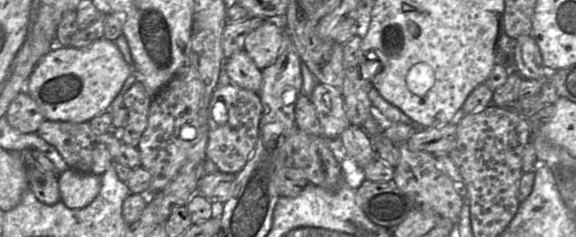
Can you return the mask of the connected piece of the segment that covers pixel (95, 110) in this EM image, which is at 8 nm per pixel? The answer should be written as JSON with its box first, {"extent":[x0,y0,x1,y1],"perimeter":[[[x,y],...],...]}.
{"extent":[26,32,134,123],"perimeter":[[[56,32],[55,46],[41,59],[41,61],[34,68],[26,84],[26,92],[37,103],[41,114],[44,116],[46,120],[68,121],[68,122],[75,122],[75,123],[89,122],[93,117],[109,110],[111,103],[119,94],[124,82],[133,72],[134,72],[134,67],[131,67],[128,63],[126,63],[121,51],[119,50],[118,46],[116,45],[114,41],[110,41],[102,37],[84,48],[64,47],[62,45],[57,44],[57,32]]]}

